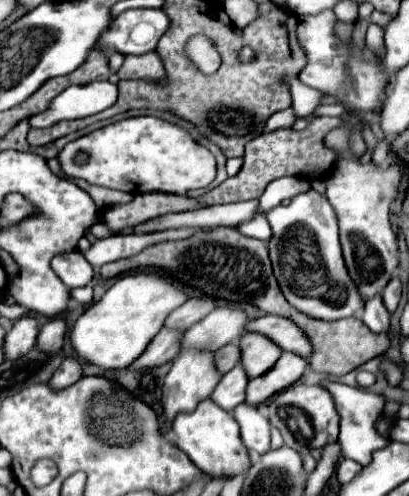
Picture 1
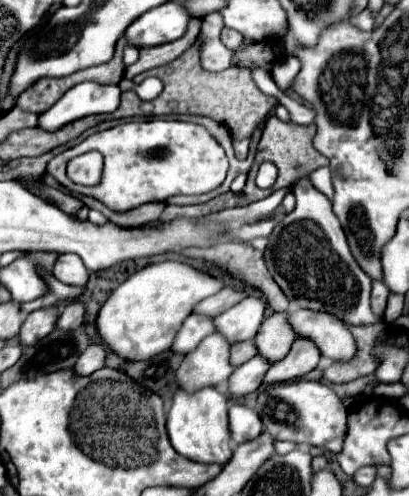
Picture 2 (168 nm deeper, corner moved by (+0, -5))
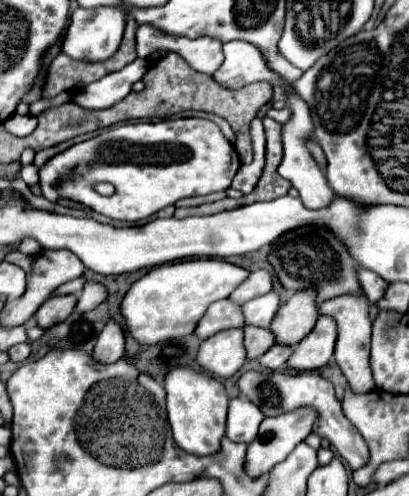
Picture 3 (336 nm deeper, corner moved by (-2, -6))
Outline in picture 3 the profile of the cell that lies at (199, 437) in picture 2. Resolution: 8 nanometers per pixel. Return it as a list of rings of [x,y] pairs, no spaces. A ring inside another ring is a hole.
[[[173,366],[167,370],[163,386],[167,392],[167,416],[177,446],[197,456],[217,452],[221,438],[225,436],[225,418],[229,404],[223,384],[209,374],[197,372],[189,366]]]

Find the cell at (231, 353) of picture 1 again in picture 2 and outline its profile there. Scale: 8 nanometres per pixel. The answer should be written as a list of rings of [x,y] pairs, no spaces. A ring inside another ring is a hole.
[[[243,341],[243,343],[231,345],[231,357],[229,357],[229,361],[231,361],[233,367],[239,367],[239,365],[243,365],[245,361],[249,361],[255,355],[257,355],[255,343],[253,341]]]

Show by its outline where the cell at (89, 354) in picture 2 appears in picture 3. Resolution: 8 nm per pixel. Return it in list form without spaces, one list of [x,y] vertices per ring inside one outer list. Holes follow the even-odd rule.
[[[109,320],[97,338],[93,356],[97,356],[99,362],[109,364],[109,362],[119,360],[123,354],[125,354],[125,332],[119,322]]]

